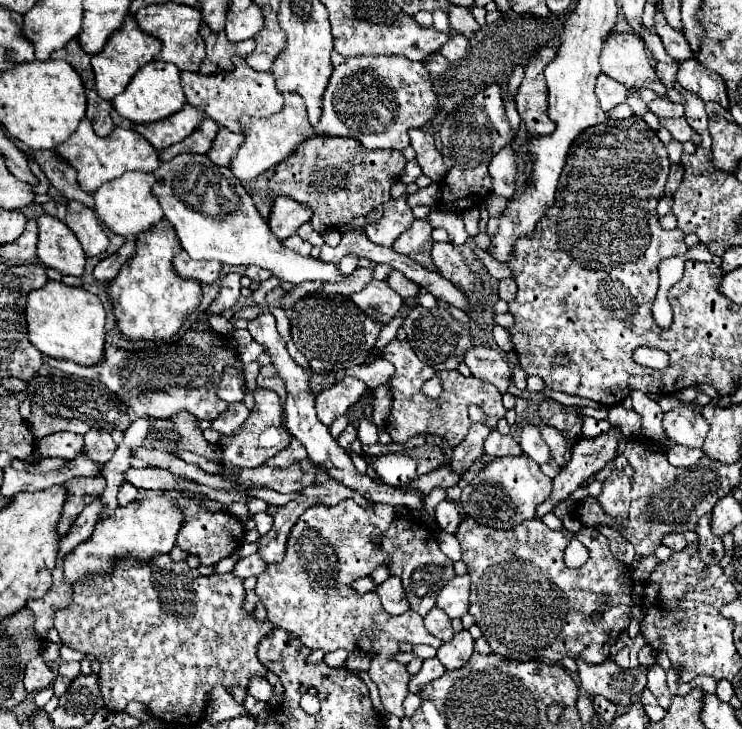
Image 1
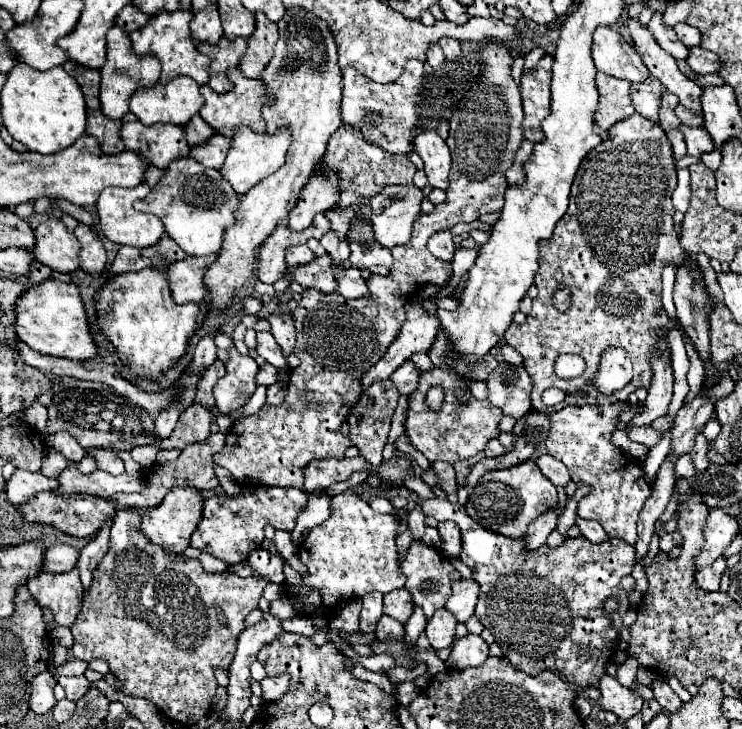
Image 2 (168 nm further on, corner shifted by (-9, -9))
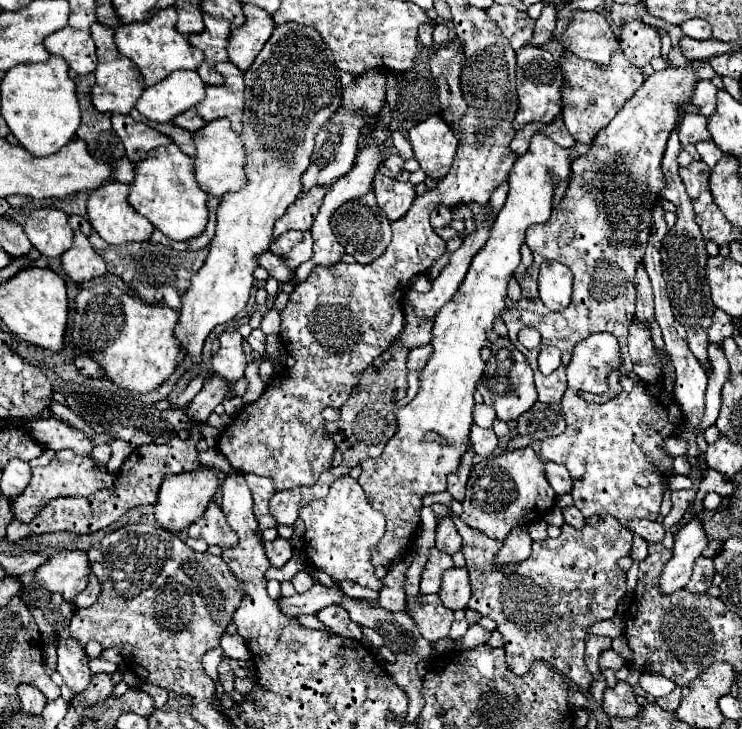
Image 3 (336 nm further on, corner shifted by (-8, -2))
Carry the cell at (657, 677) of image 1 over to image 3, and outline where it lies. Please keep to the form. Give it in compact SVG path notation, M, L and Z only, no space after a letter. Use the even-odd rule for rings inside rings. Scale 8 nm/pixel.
M645 672L639 680L639 686L649 694L653 694L655 698L659 696L669 696L677 684L673 684L673 680L661 676L661 674L653 674L653 672Z

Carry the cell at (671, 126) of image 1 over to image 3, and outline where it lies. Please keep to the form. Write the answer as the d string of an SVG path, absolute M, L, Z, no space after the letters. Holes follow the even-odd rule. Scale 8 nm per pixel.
M687 112L681 120L681 126L679 126L679 138L681 138L683 146L695 144L701 140L711 140L711 134L707 130L707 118L701 114Z

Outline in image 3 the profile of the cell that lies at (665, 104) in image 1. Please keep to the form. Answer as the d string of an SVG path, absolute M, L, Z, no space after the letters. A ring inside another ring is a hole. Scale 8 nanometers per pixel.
M699 80L689 104L695 106L699 114L709 118L715 112L715 94L717 94L717 88L709 80Z

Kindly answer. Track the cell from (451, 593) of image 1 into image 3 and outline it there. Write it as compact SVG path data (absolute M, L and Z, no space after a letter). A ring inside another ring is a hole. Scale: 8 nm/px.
M451 568L449 572L445 572L439 598L449 610L467 608L467 602L471 598L471 582L467 568Z

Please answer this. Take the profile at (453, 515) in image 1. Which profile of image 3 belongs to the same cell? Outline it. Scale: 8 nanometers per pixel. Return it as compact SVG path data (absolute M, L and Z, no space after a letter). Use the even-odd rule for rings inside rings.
M441 518L437 526L437 548L445 554L455 554L461 550L461 536L451 518Z

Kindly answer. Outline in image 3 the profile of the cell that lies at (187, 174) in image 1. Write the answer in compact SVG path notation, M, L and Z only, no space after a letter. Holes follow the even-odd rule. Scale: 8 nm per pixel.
M169 144L149 152L149 156L137 162L135 168L137 176L131 184L129 204L139 214L149 218L157 230L177 242L197 238L205 232L209 222L209 194L195 178L195 164L191 156L183 154L177 144Z

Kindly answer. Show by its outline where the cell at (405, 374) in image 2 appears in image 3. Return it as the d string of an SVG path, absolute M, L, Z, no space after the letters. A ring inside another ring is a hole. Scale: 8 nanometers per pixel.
M429 344L427 346L419 346L419 348L413 348L409 352L409 358L407 358L407 372L421 372L425 368L427 360L429 360L429 352L431 350L433 348L429 348Z

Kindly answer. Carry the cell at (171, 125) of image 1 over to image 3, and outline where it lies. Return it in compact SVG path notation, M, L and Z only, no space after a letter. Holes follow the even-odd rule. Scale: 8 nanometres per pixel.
M113 114L111 118L113 122L113 130L119 134L127 158L131 162L141 162L147 152L151 152L157 146L165 146L165 144L173 144L173 140L169 136L163 136L159 130L155 130L149 124L143 122L135 122L131 116L123 116L123 114Z

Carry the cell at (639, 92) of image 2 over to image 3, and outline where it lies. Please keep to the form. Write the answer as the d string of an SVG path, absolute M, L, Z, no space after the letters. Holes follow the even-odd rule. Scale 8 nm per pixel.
M641 20L627 22L621 28L623 28L619 34L621 48L633 66L637 66L641 70L653 58L661 56L661 42L659 42L657 30L643 26Z

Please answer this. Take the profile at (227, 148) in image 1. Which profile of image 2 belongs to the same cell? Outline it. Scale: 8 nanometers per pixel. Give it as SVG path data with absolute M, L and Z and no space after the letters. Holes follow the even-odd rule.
M212 135L206 143L200 145L192 145L190 147L190 157L196 159L198 163L202 163L204 167L210 169L220 169L220 165L226 159L226 153L230 149L230 139L222 137L222 135Z

